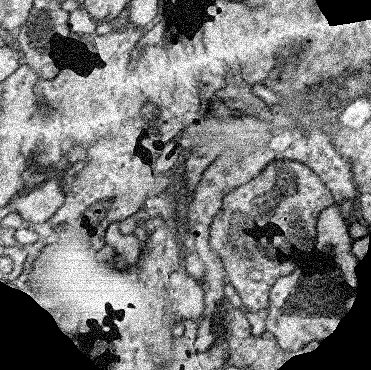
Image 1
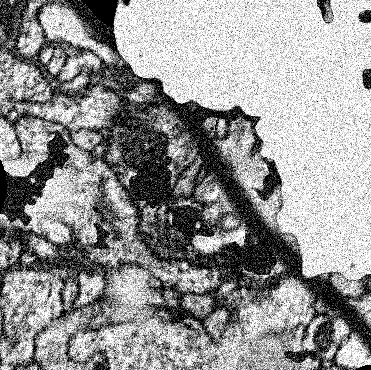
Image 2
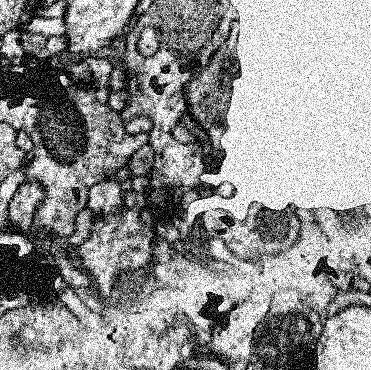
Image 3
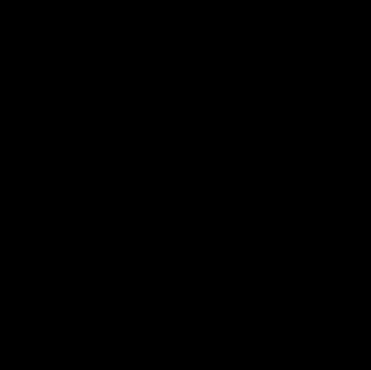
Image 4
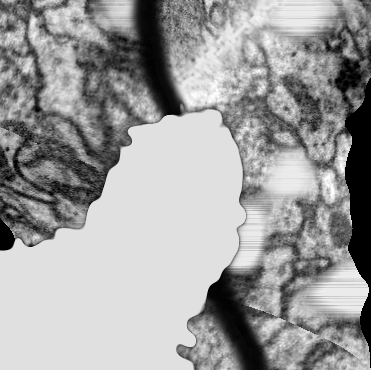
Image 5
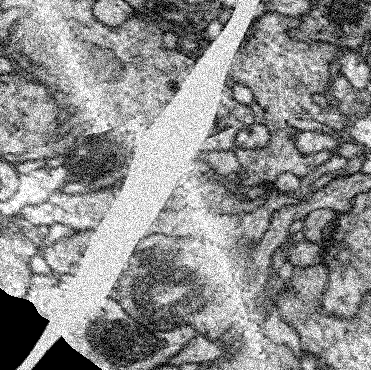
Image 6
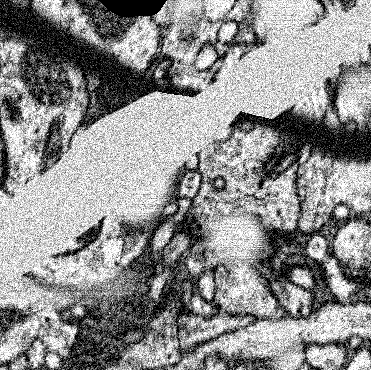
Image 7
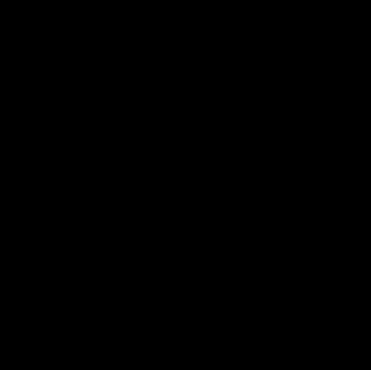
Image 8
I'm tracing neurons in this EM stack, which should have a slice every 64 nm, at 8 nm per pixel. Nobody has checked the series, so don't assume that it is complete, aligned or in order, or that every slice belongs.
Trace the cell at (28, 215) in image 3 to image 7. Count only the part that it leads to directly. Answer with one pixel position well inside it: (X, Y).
(45, 95)

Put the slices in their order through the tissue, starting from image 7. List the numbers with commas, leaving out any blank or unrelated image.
7, 1, 6, 5, 2, 3

